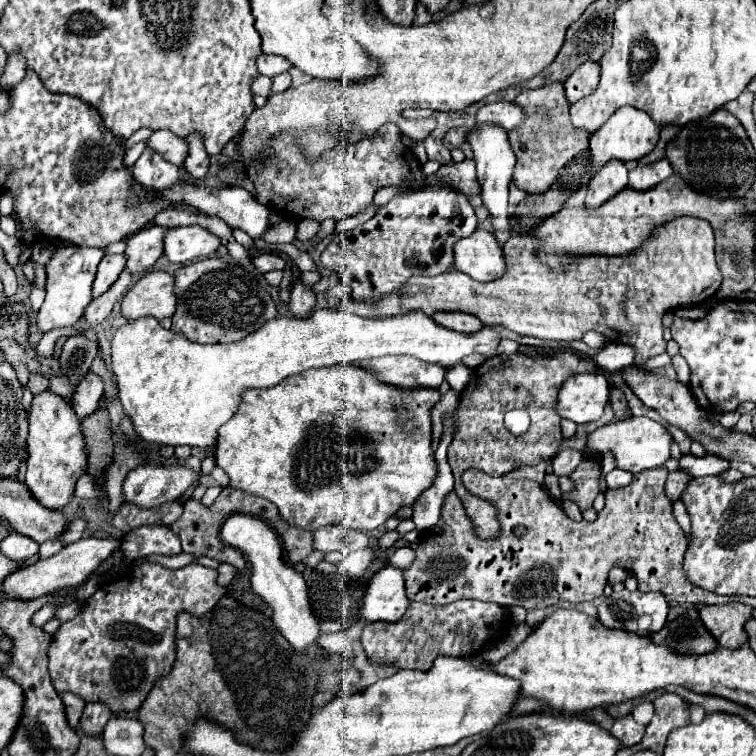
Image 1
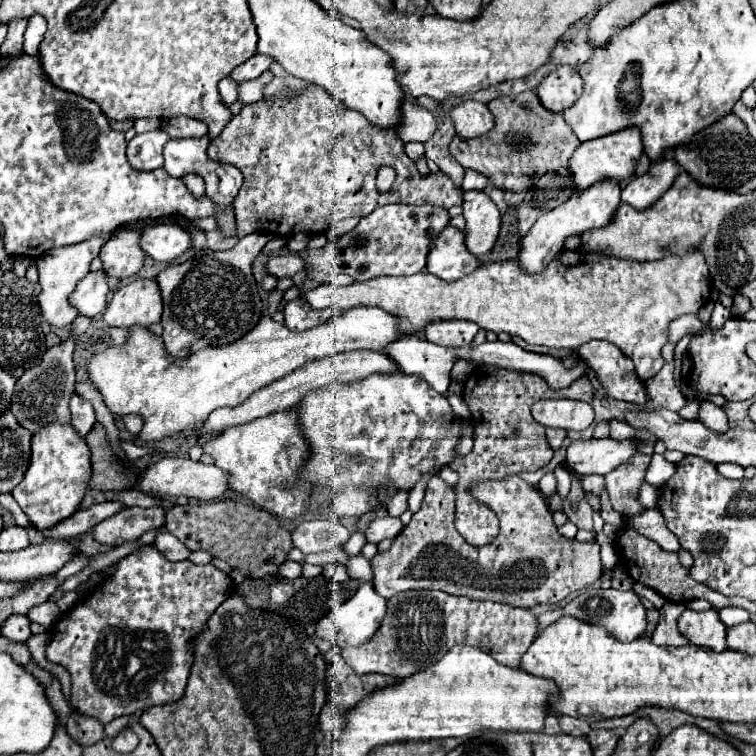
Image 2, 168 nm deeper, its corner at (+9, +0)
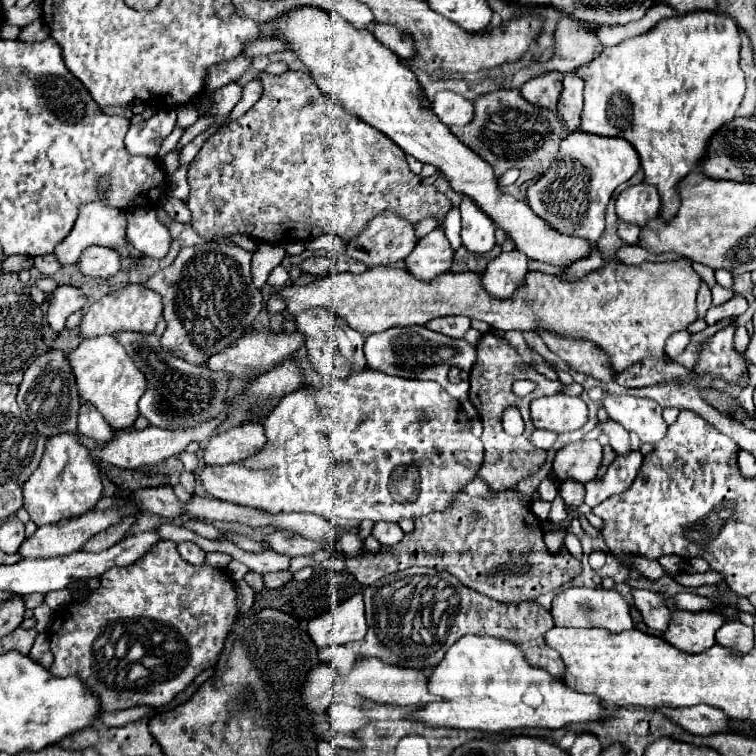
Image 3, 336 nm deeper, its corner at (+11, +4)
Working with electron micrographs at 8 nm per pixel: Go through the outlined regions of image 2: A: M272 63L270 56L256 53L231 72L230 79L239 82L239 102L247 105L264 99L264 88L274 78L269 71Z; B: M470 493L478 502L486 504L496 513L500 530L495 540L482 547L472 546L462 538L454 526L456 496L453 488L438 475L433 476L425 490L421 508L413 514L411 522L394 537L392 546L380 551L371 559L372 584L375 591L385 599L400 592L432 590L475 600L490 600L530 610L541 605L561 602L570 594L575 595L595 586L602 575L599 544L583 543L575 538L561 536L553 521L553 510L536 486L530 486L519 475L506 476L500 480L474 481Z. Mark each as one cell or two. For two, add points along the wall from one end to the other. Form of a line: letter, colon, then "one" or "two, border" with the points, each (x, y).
A: two, border (268, 70), (266, 69), (258, 76), (239, 83)
B: one

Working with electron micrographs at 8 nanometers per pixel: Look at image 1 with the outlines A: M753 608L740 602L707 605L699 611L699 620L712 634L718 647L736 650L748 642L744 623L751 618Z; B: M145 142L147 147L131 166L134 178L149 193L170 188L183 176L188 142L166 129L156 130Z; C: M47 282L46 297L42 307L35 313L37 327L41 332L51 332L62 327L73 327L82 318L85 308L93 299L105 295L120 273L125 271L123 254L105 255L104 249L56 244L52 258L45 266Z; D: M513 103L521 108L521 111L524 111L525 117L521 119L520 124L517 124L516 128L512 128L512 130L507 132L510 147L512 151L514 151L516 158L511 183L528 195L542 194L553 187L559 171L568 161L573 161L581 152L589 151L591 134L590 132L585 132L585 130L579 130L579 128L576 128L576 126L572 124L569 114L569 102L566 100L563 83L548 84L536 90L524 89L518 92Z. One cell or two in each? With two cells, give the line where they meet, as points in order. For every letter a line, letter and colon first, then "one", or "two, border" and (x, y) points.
A: one
B: two, border (146, 147), (154, 148), (167, 161), (182, 169)
C: two, border (105, 255), (96, 269), (91, 286), (92, 299)
D: one

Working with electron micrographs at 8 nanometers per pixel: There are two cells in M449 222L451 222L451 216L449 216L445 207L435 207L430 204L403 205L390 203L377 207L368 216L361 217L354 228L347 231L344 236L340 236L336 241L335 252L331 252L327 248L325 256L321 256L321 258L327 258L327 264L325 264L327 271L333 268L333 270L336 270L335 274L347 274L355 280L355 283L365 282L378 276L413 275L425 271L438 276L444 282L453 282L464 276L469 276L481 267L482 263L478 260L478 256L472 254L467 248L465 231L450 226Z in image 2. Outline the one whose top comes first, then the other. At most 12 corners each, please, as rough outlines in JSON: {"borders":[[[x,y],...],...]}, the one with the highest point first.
{"borders":[[[390,203],[327,248],[355,283],[426,271],[445,207]],[[447,226],[432,241],[426,272],[444,282],[481,266],[465,231]]]}

